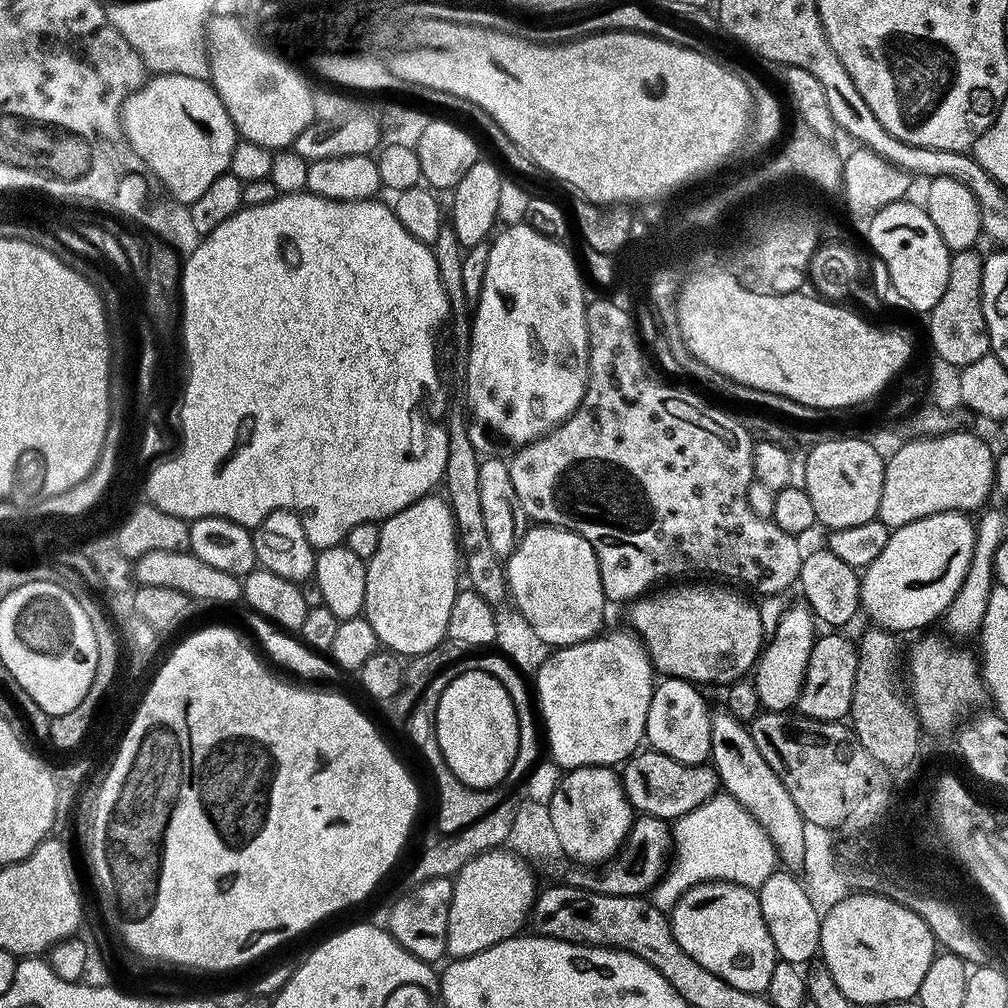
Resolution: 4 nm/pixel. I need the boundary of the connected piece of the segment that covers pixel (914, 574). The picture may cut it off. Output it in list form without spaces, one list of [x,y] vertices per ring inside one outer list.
[[[939,512],[938,514],[930,514],[926,518],[918,518],[914,522],[910,522],[901,528],[891,529],[891,536],[883,547],[882,552],[878,554],[867,567],[863,569],[860,579],[860,605],[863,615],[864,612],[869,616],[871,623],[877,628],[886,628],[889,632],[903,634],[903,632],[912,632],[915,628],[922,628],[926,624],[932,624],[941,619],[948,607],[954,602],[954,598],[960,593],[960,588],[964,585],[964,580],[968,576],[968,567],[972,561],[972,553],[976,551],[976,524],[971,515],[963,512]]]

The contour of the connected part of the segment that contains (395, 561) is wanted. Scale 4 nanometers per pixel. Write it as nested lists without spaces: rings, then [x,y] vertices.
[[[436,495],[423,496],[418,502],[406,506],[406,510],[398,510],[398,514],[383,521],[378,534],[378,550],[374,550],[374,554],[366,561],[368,597],[364,600],[362,616],[373,627],[379,643],[401,658],[424,656],[434,651],[440,643],[445,643],[450,606],[454,606],[458,591],[456,579],[462,576],[462,553],[456,539],[456,516],[447,499],[443,495]]]

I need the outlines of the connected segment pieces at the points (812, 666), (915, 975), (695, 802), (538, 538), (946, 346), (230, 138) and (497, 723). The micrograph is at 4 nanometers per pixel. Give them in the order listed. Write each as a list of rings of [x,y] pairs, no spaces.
[[[840,634],[819,635],[812,643],[806,678],[797,700],[799,715],[818,721],[841,721],[851,713],[857,647]]]
[[[872,890],[853,891],[820,921],[819,959],[852,1006],[886,1006],[895,1000],[919,997],[922,978],[926,978],[926,970],[938,954],[930,926],[918,914],[891,895],[876,895],[880,894]]]
[[[655,750],[637,751],[622,765],[624,793],[630,806],[645,816],[675,822],[680,816],[690,814],[718,792],[716,769],[703,764],[683,764]]]
[[[531,525],[519,537],[515,550],[505,561],[505,577],[509,595],[515,600],[515,609],[526,618],[538,638],[550,648],[574,645],[592,639],[602,631],[608,601],[602,590],[601,575],[598,573],[597,556],[586,538],[566,528],[552,525]]]
[[[976,250],[952,252],[952,261],[948,271],[946,290],[942,298],[927,313],[928,336],[932,339],[932,348],[937,357],[946,359],[964,369],[968,364],[989,355],[988,333],[984,330],[984,315],[980,305],[982,290],[982,270],[984,256]]]
[[[177,72],[153,75],[145,79],[144,85],[138,91],[131,92],[124,101],[122,119],[124,137],[140,157],[143,167],[183,206],[192,205],[210,187],[214,178],[228,171],[230,154],[234,154],[238,133],[230,114],[226,114],[226,106],[222,106],[222,98],[218,98],[216,89],[207,79],[183,76]]]
[[[463,672],[450,682],[450,686],[446,686],[446,690],[442,690],[442,698],[435,709],[438,746],[446,758],[448,769],[472,790],[492,790],[500,786],[496,784],[507,778],[520,748],[521,713],[506,686],[502,686],[491,672]]]

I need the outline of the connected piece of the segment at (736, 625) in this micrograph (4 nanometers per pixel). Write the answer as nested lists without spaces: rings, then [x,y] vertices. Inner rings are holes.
[[[680,582],[677,588],[668,588],[665,592],[661,590],[653,591],[651,594],[645,594],[638,600],[631,601],[630,607],[627,609],[628,620],[631,631],[635,632],[641,640],[644,641],[644,648],[648,651],[648,658],[652,662],[653,669],[657,673],[663,674],[665,677],[673,680],[691,680],[697,686],[705,686],[704,684],[724,684],[723,686],[731,686],[737,682],[743,681],[744,676],[753,671],[756,666],[756,661],[766,643],[766,633],[762,626],[762,618],[760,617],[760,608],[757,605],[752,605],[744,596],[739,596],[736,592],[731,592],[728,588],[719,588],[719,583],[708,582],[712,584],[688,584],[692,582]]]

